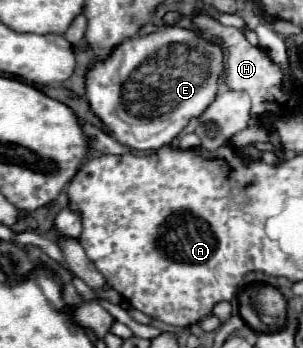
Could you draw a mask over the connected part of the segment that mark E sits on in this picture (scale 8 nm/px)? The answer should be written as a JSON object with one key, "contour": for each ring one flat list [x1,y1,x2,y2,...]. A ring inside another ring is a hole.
{"contour":[[166,27,146,37,126,39,114,49,108,61,92,63,86,81,86,101,92,113,108,127,112,137,134,151,156,151,172,143,192,117,200,117,214,101,218,81,224,71,224,53,220,45,196,35,190,29]]}

